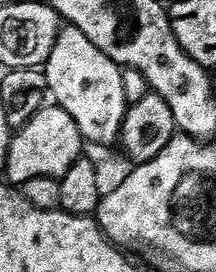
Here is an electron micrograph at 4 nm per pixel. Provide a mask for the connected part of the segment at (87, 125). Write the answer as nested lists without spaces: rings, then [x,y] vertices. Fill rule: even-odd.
[[[66,24],[61,27],[58,38],[47,56],[42,71],[47,78],[47,86],[51,99],[66,110],[74,118],[80,130],[80,135],[85,141],[113,145],[120,133],[121,122],[124,120],[127,100],[122,89],[122,72],[118,64],[107,58],[98,46],[94,45],[86,34],[76,27]]]

